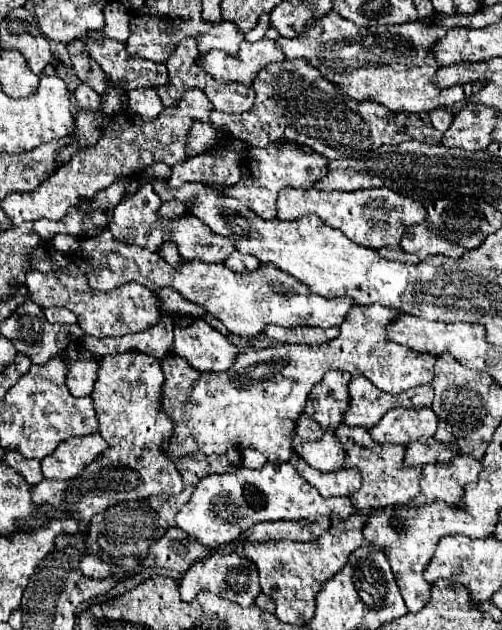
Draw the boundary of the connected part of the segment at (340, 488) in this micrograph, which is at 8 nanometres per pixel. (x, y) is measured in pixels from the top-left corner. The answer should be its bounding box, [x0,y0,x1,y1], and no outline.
[290,454,362,498]

